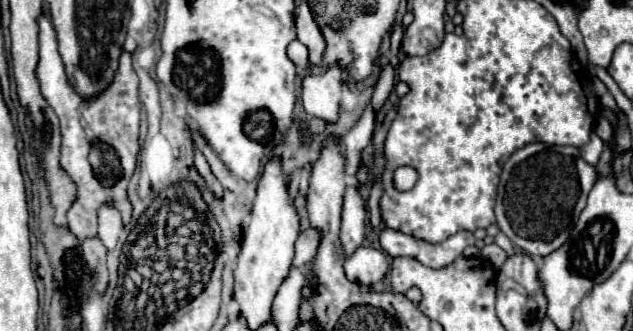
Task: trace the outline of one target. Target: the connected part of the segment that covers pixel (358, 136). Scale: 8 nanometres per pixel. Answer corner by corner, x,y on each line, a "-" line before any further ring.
369,105
363,111
357,125
347,135
341,137
341,151
343,151
343,157
345,157
345,173
349,177
353,177
357,173
357,169
359,169
361,153
371,143
373,127
375,127
375,113
373,113
373,109

